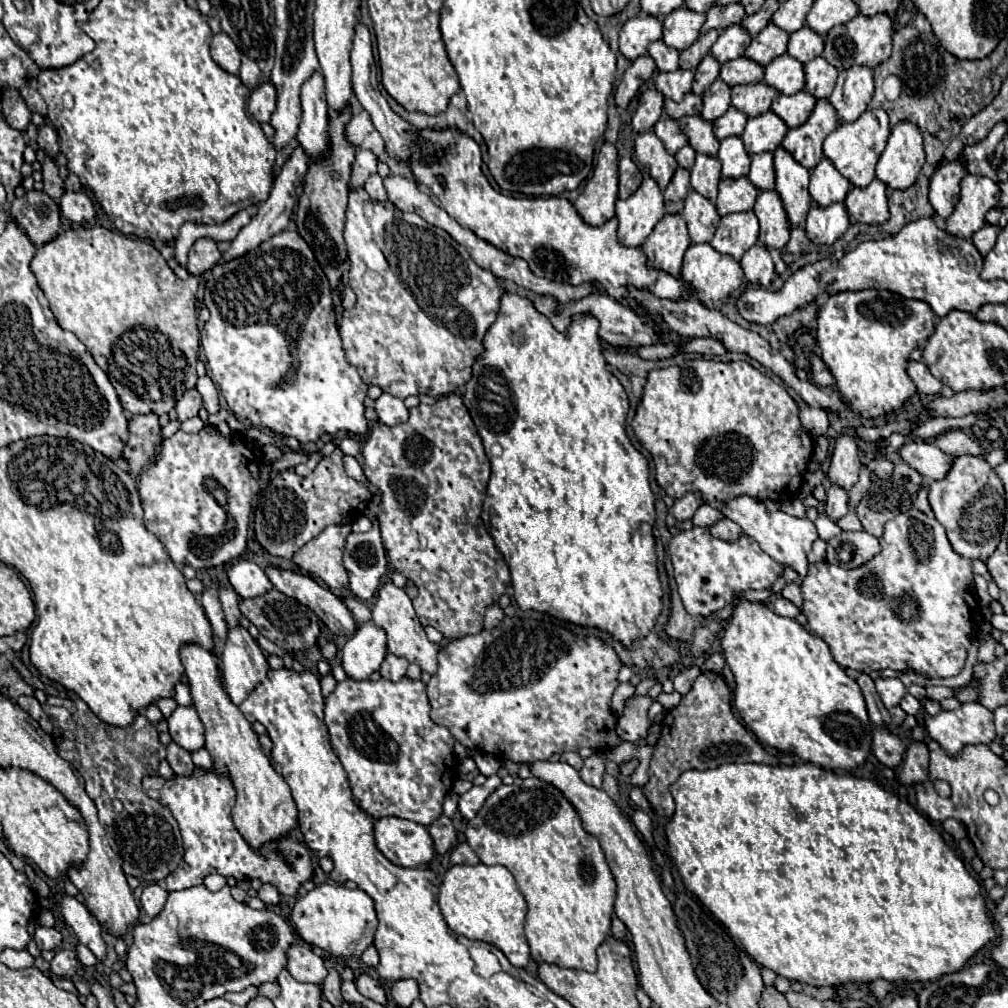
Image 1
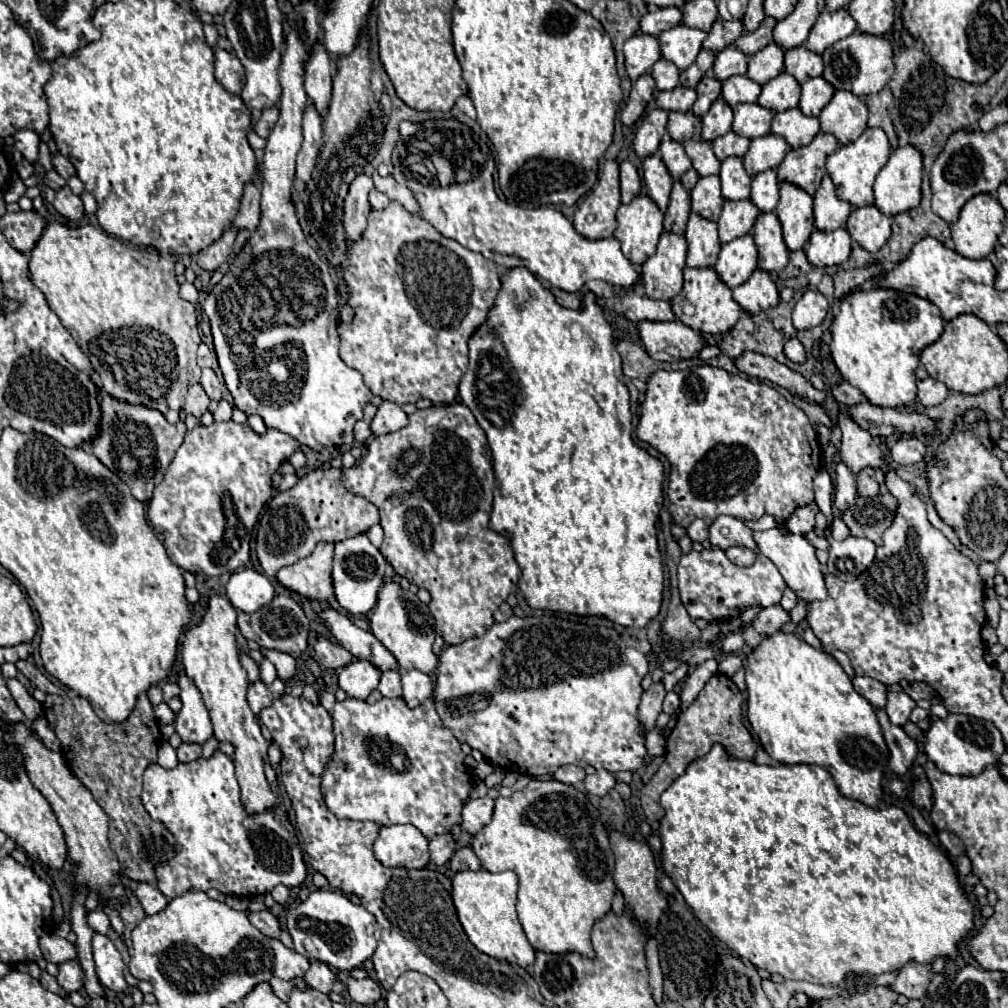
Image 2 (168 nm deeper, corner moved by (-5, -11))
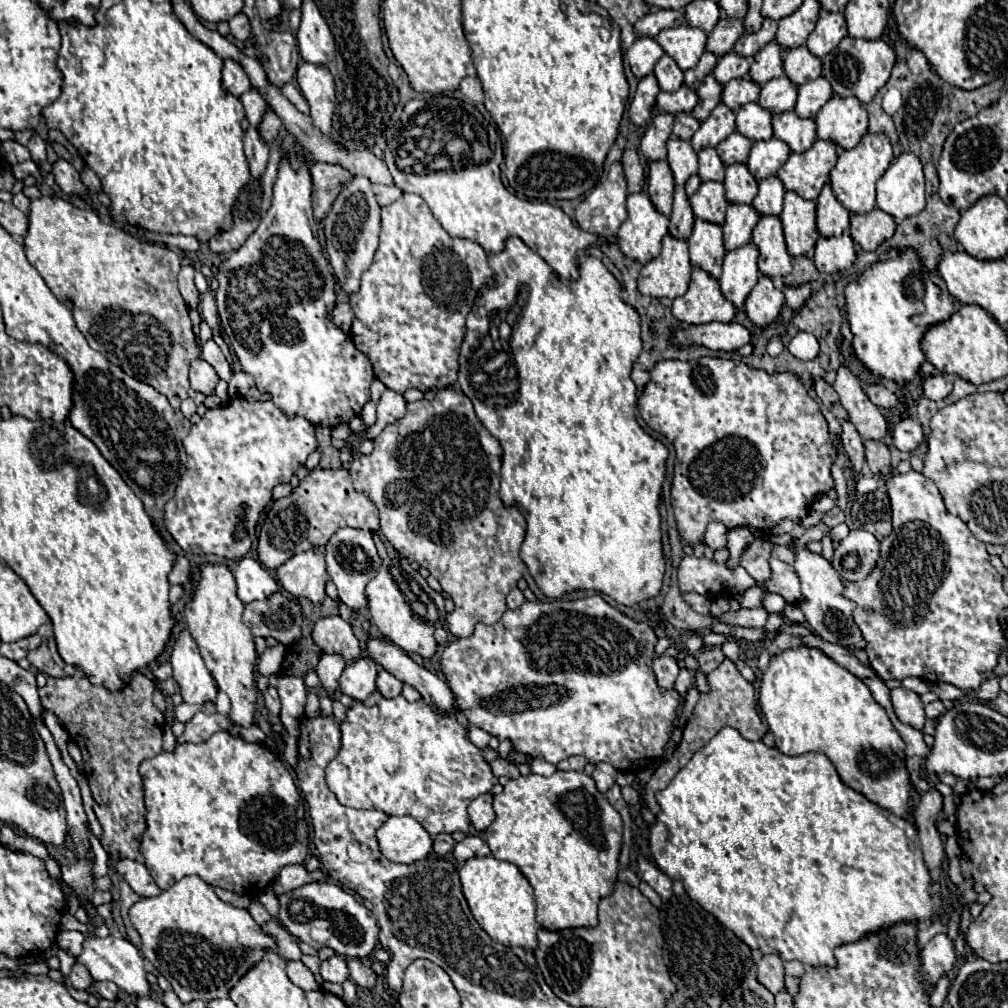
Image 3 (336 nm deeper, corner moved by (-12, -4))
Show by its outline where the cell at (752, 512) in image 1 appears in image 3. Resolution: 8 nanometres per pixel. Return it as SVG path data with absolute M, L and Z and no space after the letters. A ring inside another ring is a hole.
M789 546L789 548L795 556L793 568L795 568L795 572L801 580L803 600L799 602L799 608L803 610L811 630L815 634L819 634L823 640L831 642L831 644L839 644L839 646L845 646L845 648L863 648L865 642L861 640L861 632L853 624L853 616L851 616L855 604L841 594L843 592L843 582L837 576L831 562L827 558L823 558L821 554L815 554L815 552L807 550L807 546Z

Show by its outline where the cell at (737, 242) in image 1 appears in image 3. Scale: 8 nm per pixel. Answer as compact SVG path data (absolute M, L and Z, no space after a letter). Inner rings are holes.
M749 242L741 248L729 250L723 260L723 276L719 280L721 292L739 310L743 310L745 296L753 290L753 286L759 280L757 258L759 258L759 250L753 242Z

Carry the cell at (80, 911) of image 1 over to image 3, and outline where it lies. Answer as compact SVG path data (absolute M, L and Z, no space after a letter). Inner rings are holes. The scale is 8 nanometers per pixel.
M105 936L105 938L87 938L83 944L81 956L77 956L77 962L87 966L91 972L93 980L111 980L115 982L121 990L133 996L149 996L151 988L145 978L145 966L139 950L125 938L115 938L115 936Z

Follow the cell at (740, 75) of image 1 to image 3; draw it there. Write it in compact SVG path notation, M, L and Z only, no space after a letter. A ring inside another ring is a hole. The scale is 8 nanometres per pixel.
M743 76L743 78L735 78L731 82L727 82L723 86L723 104L727 104L729 108L733 108L733 112L737 112L737 108L741 108L741 104L747 104L747 102L757 102L759 98L759 84L755 84L749 76Z

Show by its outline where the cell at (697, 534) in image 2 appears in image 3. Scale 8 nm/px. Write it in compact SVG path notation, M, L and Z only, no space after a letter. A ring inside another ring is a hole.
M709 522L705 532L705 544L713 550L719 550L727 544L727 528L721 522Z

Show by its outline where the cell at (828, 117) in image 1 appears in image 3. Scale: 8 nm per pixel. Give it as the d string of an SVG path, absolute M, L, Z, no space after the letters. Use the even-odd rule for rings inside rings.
M815 140L807 152L793 152L777 176L787 190L793 190L807 200L817 200L835 162L837 144L833 140Z

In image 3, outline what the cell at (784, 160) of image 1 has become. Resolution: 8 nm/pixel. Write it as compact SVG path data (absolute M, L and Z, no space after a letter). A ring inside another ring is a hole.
M797 192L785 194L785 204L781 212L785 242L791 256L811 254L815 248L815 242L819 238L817 226L815 226L815 200L805 200Z

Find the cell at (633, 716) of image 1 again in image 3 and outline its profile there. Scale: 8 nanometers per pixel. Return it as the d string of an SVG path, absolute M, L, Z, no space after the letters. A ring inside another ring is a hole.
M657 656L653 660L653 672L655 672L655 678L657 678L657 684L661 690L671 690L675 680L677 680L677 674L679 674L679 666L675 662L675 658L669 658L669 656Z

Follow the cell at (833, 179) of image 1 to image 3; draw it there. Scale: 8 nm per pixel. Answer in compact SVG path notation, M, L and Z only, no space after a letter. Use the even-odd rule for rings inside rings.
M825 184L817 198L817 230L821 236L839 236L849 228L851 212L843 208L831 186Z

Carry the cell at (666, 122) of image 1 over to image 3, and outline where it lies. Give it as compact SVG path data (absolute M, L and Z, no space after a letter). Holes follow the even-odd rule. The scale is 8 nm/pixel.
M675 134L669 136L667 142L667 162L673 170L675 184L685 184L691 174L697 174L697 154L687 140L677 138Z

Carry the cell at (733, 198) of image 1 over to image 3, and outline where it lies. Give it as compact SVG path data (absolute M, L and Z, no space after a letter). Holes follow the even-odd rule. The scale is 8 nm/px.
M729 204L727 218L723 224L725 234L725 248L733 250L741 244L751 242L751 232L759 222L759 212L751 204Z

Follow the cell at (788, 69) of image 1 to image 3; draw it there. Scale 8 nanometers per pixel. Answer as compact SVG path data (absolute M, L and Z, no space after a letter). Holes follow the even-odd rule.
M787 76L773 78L761 88L759 104L767 108L771 114L793 110L795 102L797 102L797 86Z

